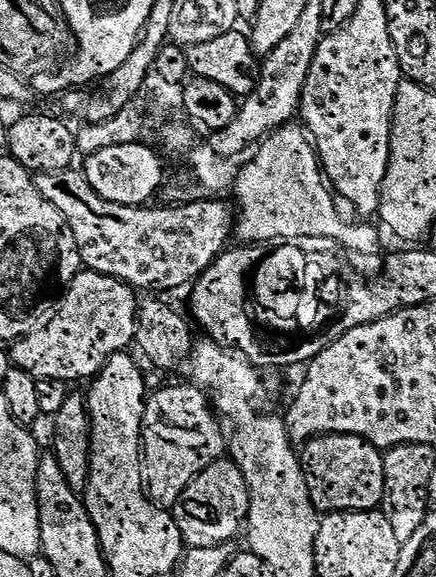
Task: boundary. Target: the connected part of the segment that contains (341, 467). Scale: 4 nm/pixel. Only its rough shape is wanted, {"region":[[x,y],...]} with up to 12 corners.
{"region":[[333,433],[302,446],[320,514],[382,506],[383,453]]}

